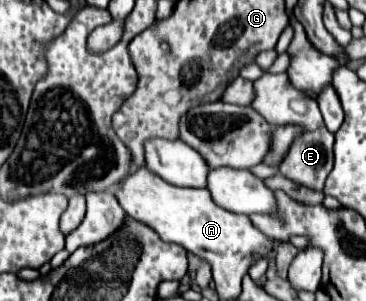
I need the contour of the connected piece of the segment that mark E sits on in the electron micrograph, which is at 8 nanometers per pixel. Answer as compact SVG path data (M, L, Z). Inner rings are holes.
M320 127L316 131L304 131L304 133L300 133L300 137L294 139L294 143L290 145L290 149L284 155L278 169L284 177L294 179L296 183L306 183L306 187L322 189L328 173L332 171L332 163L334 163L332 145L334 145L334 135L326 127Z

